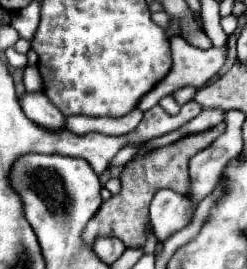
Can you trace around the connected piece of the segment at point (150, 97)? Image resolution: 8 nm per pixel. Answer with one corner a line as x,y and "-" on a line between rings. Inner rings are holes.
173,38
171,50
175,54
173,56
173,68
159,84
155,84
141,98
139,110
143,110
143,112
153,108
163,96
173,94
177,88
183,88
183,86
201,88
201,86
205,86
221,70
223,62
225,62
225,52
227,52
227,48
201,50
201,48
191,46
183,38

